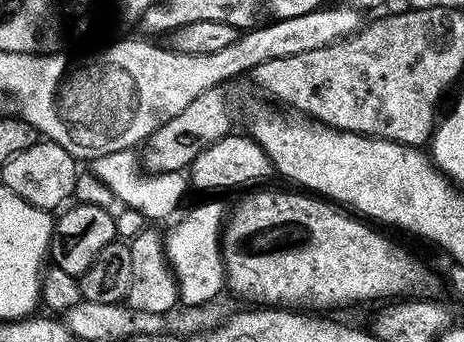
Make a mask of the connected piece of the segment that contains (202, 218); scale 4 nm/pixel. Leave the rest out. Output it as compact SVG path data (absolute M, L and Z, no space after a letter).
M201 203L191 208L169 232L164 232L165 257L173 268L180 302L186 308L212 304L213 298L226 290L225 263L221 259L221 232L226 218L226 208L217 203Z

